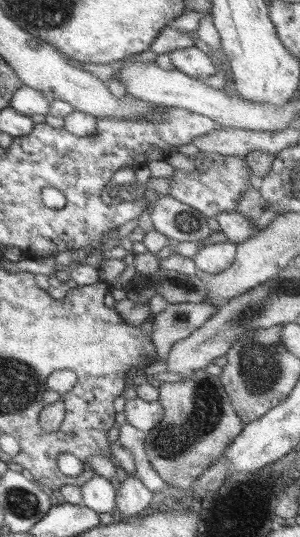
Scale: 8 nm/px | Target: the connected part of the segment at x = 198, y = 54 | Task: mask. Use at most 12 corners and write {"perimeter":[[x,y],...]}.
{"perimeter":[[195,45],[168,55],[178,72],[203,80],[218,72]]}

